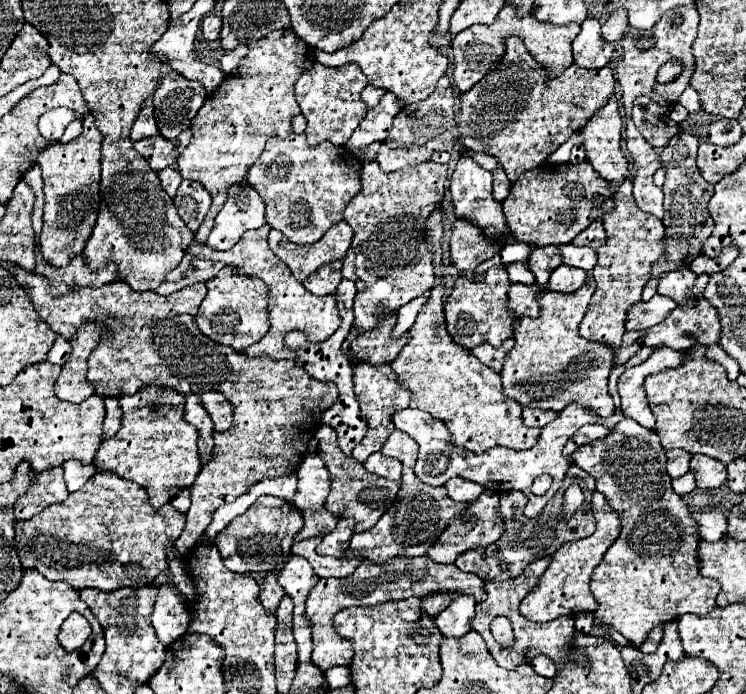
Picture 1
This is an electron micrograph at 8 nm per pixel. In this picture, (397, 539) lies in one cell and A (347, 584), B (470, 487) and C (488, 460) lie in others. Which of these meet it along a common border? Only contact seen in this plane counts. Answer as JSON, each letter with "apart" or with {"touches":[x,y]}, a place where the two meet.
{"A":{"touches":[393,557]},"B":{"touches":[454,499]},"C":{"touches":[423,481]}}

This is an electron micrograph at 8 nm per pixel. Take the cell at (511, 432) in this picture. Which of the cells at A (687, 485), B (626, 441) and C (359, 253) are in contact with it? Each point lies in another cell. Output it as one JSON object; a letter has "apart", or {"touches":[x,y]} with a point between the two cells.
{"A":"apart","B":"apart","C":{"touches":[430,246]}}

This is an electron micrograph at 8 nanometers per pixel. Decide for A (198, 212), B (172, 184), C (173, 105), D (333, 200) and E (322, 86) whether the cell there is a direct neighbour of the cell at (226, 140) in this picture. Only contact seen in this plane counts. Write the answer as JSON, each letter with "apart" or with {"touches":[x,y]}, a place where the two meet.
{"A":{"touches":[208,193]},"B":{"touches":[179,171]},"C":{"touches":[197,111]},"D":{"touches":[264,148]},"E":{"touches":[296,82]}}

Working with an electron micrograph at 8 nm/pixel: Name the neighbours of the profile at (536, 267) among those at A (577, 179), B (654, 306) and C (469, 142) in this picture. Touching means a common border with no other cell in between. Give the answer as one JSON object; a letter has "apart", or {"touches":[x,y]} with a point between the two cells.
{"A":{"touches":[547,245]},"B":"apart","C":"apart"}

